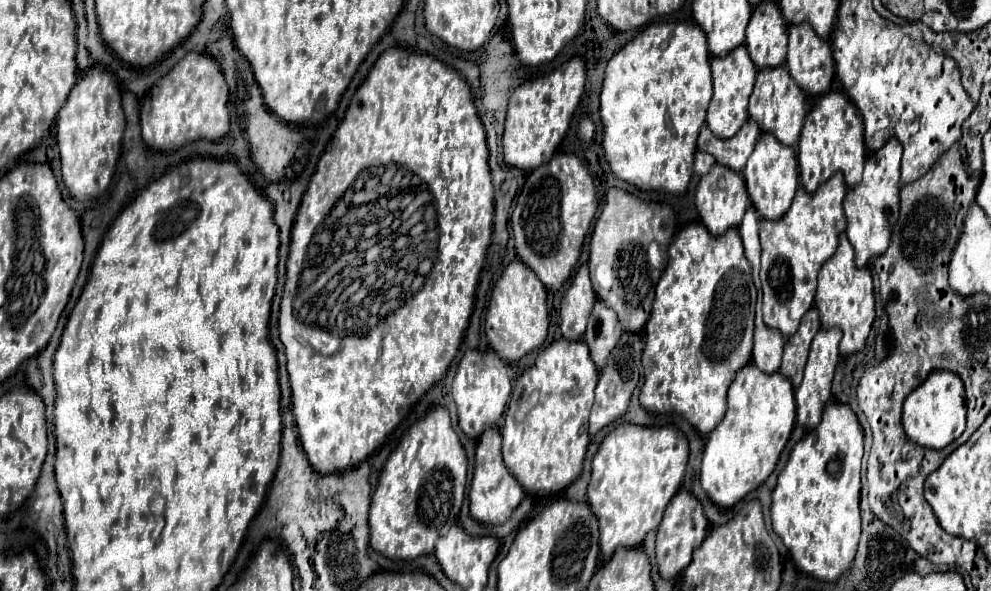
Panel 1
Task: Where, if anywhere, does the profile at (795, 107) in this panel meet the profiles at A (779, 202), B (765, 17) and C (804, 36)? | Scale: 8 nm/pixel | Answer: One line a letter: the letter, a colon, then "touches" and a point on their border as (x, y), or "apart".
A: touches (777, 140)
B: touches (771, 67)
C: touches (794, 80)

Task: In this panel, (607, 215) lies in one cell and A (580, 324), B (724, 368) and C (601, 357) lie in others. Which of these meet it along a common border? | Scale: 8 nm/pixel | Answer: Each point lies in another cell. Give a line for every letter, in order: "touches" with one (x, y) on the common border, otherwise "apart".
A: touches (591, 281)
B: touches (652, 303)
C: touches (613, 311)

